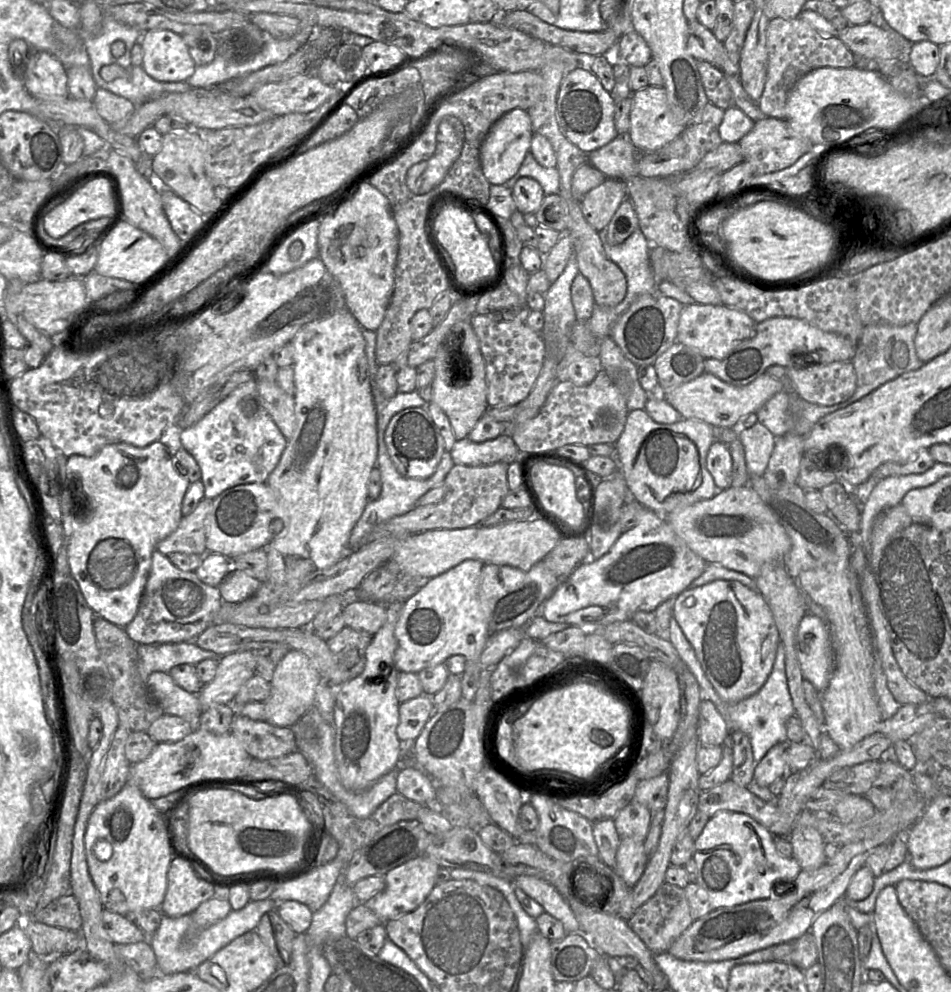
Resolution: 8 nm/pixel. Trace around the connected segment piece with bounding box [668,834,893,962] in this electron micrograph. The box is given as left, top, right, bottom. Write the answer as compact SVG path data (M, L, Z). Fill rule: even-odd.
M876 834L858 842L839 846L832 857L815 869L802 869L794 885L772 898L717 908L698 918L672 943L668 952L688 961L721 961L738 958L779 943L794 941L811 931L816 917L845 897L856 871L865 865L869 854L878 846L892 842L892 834Z

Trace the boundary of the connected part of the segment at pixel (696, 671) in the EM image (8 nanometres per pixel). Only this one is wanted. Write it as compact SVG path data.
M673 616L670 619L668 640L676 648L681 660L688 666L694 675L703 697L709 699L715 704L719 712L727 721L730 730L740 730L748 735L752 746L753 758L756 763L759 763L773 746L778 743L784 743L788 741L786 722L790 717L795 715L795 710L789 692L786 676L786 653L781 642L779 643L776 652L776 658L772 671L760 690L737 703L727 703L719 697L711 682L708 680L695 655L693 647L683 634L679 624Z

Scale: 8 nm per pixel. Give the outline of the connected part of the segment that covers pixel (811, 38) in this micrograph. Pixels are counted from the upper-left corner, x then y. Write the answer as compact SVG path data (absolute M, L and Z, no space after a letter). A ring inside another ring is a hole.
M772 18L767 28L768 67L763 93L757 102L767 116L786 118L788 96L795 84L806 74L821 67L851 68L855 56L836 36L824 36L812 25L800 18Z

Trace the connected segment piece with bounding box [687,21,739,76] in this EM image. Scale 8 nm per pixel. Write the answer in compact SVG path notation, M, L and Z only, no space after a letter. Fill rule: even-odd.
M690 21L688 28L687 50L690 55L712 64L724 75L739 76L739 63L730 58L723 42L715 37L713 31L698 21Z

